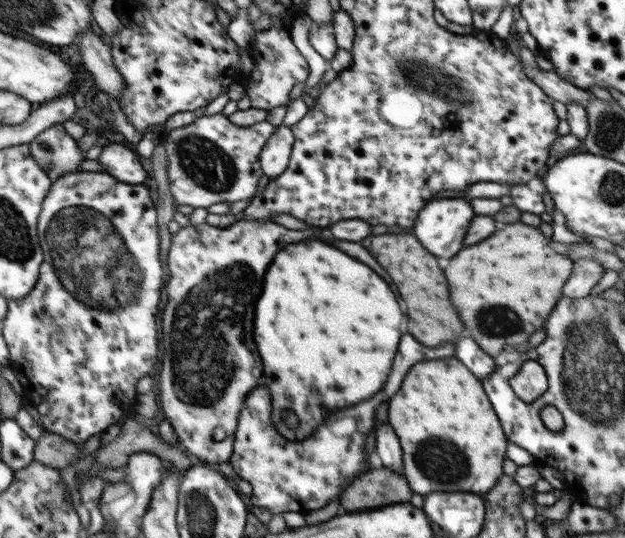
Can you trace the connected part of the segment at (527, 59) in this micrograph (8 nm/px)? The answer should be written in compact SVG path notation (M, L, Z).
M511 33L509 38L512 38L518 46L525 75L533 80L549 98L553 101L561 101L566 106L569 103L579 103L587 110L587 103L592 99L592 94L589 91L574 87L568 81L561 79L553 70L541 70L535 63L536 55L521 43L516 33Z

